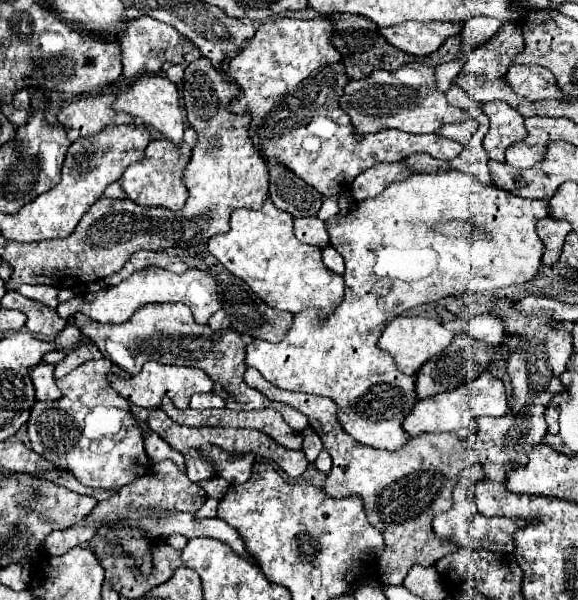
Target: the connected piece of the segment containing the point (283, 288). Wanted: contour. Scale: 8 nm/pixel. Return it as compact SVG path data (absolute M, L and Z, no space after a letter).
M269 197L257 211L235 209L231 213L231 229L211 237L207 247L225 269L243 279L273 309L295 313L303 307L319 307L325 315L343 299L343 277L323 265L319 247L305 245L295 237L293 217L277 209Z

